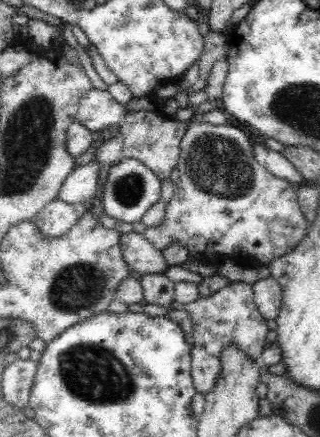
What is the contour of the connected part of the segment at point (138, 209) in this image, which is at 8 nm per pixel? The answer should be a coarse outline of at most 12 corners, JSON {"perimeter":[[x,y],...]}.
{"perimeter":[[125,157],[107,173],[103,213],[135,223],[161,201],[161,181]]}

